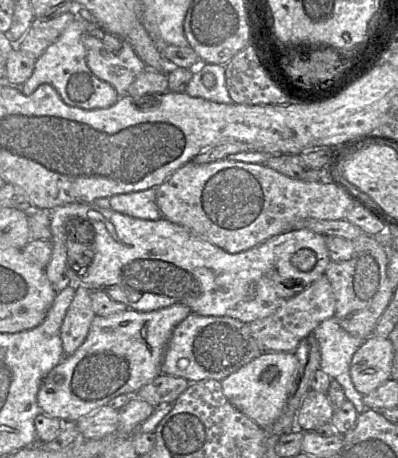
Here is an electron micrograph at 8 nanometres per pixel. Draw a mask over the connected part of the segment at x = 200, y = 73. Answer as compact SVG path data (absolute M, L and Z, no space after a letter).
M201 64L197 66L185 93L216 103L229 104L233 102L226 87L224 65Z

